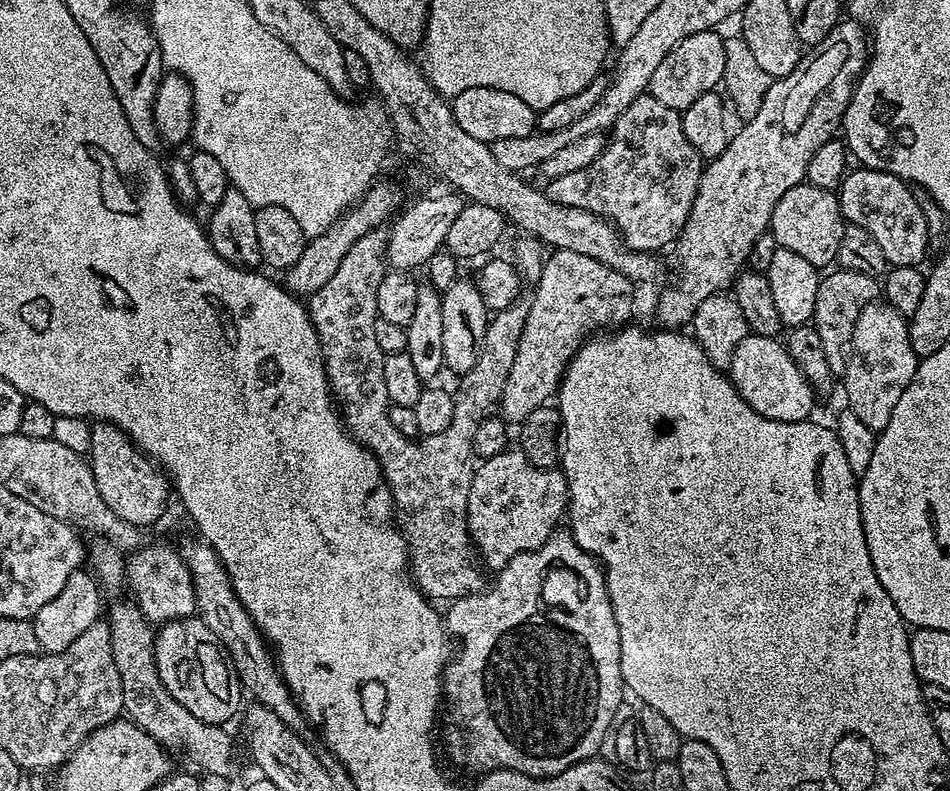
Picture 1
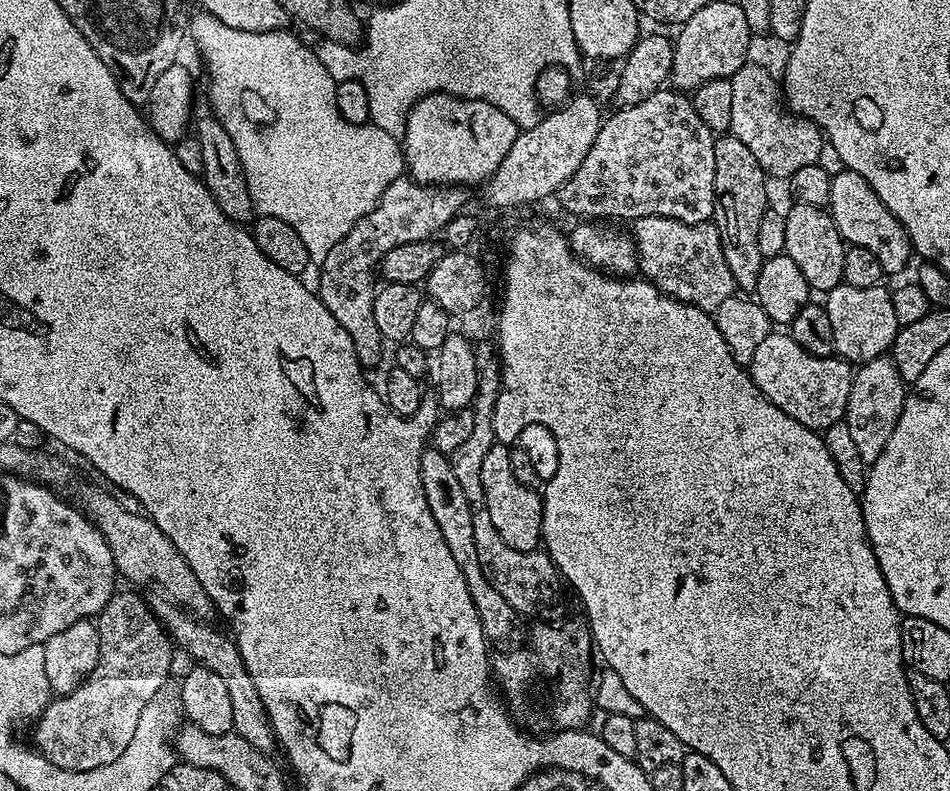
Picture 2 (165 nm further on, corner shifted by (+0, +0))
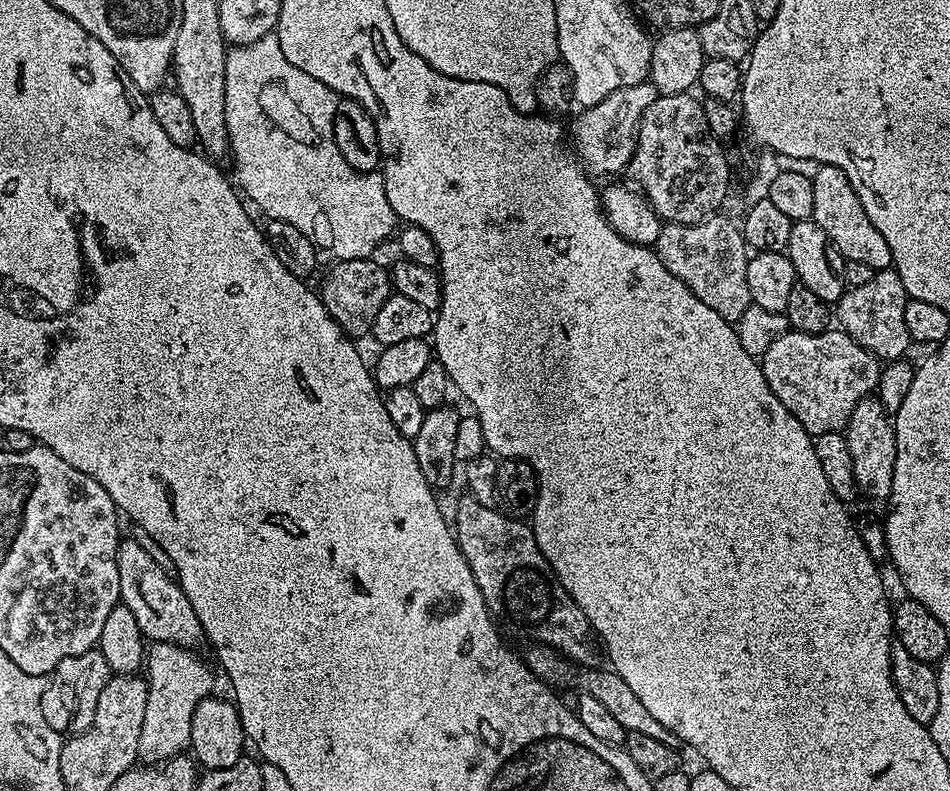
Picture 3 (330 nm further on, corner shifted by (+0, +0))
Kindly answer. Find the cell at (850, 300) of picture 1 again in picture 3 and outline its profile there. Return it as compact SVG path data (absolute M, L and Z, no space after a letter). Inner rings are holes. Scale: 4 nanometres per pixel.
M880 270L866 286L848 288L841 300L834 305L834 316L840 319L839 327L858 346L873 352L881 362L899 360L910 348L912 339L906 330L906 302L909 300L895 270Z

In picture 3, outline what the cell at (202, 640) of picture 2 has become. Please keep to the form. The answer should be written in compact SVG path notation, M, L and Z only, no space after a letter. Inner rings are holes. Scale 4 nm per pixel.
M131 538L121 539L116 561L120 603L127 606L130 614L134 614L134 622L138 622L145 637L157 644L177 644L179 648L199 649L200 640L202 644L205 634L198 622L198 614L190 604L190 598L186 598L179 583L170 575L169 569L158 566L158 562L154 562L154 558L150 558L150 554L146 554L146 550L142 550L142 546L138 546L138 542Z

